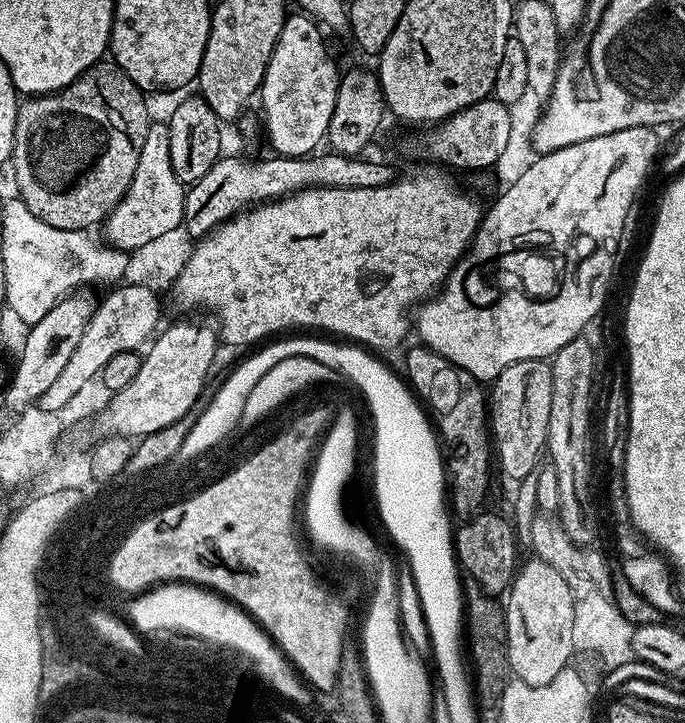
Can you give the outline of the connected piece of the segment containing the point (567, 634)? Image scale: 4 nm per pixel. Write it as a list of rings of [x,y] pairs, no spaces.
[[[530,558],[519,567],[512,582],[508,600],[504,602],[506,664],[519,683],[537,688],[552,682],[575,655],[574,594],[567,578],[559,575],[549,562],[537,558]]]

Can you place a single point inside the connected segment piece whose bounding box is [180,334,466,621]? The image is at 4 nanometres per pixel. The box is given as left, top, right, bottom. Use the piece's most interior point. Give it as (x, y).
(412, 478)

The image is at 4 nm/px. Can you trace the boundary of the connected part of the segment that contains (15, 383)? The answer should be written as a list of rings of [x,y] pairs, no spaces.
[[[80,290],[64,297],[50,310],[46,310],[43,318],[38,318],[38,322],[30,325],[26,346],[20,358],[15,361],[8,386],[2,392],[4,404],[10,411],[16,414],[27,413],[65,369],[66,362],[69,361],[97,307],[97,301],[91,300],[88,294],[87,291]]]

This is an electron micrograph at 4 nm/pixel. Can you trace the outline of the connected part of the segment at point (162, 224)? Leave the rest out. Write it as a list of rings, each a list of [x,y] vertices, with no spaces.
[[[149,123],[146,142],[142,142],[142,154],[138,154],[138,170],[126,190],[126,194],[114,206],[102,225],[103,239],[113,248],[132,253],[138,246],[146,246],[150,238],[181,227],[184,222],[184,198],[186,186],[174,174],[170,160],[170,130],[167,123]]]

